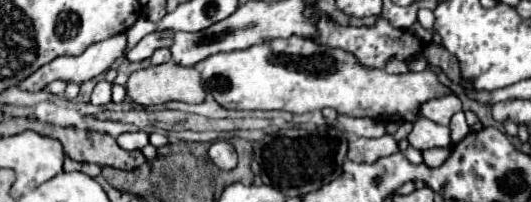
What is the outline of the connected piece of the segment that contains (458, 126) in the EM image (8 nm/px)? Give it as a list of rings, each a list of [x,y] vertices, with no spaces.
[[[464,111],[452,115],[452,119],[450,119],[450,129],[452,129],[452,141],[454,141],[454,143],[459,143],[466,137],[466,135],[468,135],[470,127],[466,125]]]

